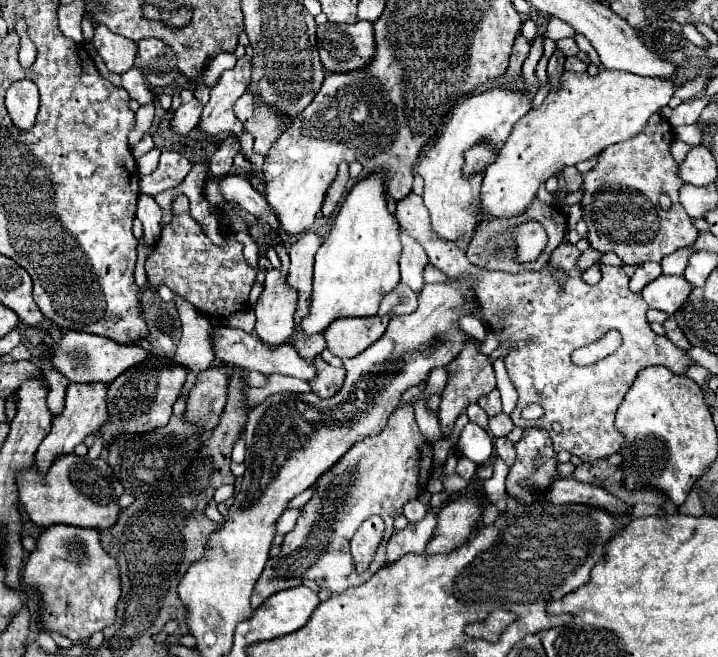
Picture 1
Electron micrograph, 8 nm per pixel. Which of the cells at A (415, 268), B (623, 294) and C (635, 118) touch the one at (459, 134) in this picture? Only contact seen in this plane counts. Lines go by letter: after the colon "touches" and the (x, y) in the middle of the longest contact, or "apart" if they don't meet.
A: apart
B: touches (435, 230)
C: touches (479, 197)

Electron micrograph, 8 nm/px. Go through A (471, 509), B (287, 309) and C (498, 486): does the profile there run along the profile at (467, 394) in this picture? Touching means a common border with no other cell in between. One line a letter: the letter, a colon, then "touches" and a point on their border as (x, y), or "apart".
A: apart
B: apart
C: apart

